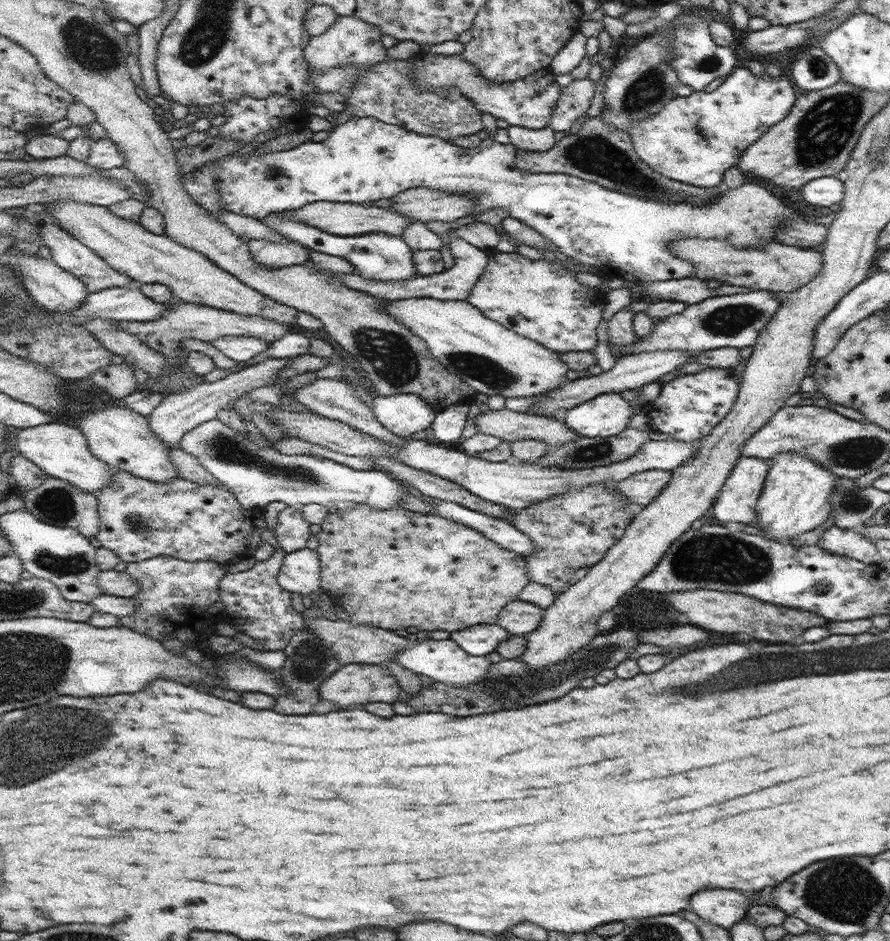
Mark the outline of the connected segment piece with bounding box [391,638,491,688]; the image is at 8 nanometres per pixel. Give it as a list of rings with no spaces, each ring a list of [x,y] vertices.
[[[449,638],[447,640],[423,640],[423,642],[417,640],[407,650],[399,652],[391,662],[397,662],[399,666],[411,670],[415,676],[427,676],[433,682],[443,682],[443,684],[449,684],[453,688],[479,682],[481,678],[485,678],[485,674],[491,668],[491,662],[487,662],[483,656],[465,654],[457,646],[457,642],[453,642]]]

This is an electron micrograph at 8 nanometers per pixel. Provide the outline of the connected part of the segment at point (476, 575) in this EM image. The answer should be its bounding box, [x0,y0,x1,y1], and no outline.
[317,504,531,630]

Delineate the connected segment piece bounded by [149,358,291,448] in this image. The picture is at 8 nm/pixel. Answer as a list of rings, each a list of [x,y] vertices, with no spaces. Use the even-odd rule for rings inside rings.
[[[267,358],[255,366],[249,366],[249,368],[239,368],[235,374],[229,374],[213,384],[195,384],[183,392],[177,392],[177,394],[167,394],[163,396],[159,408],[149,416],[151,424],[153,424],[153,430],[157,432],[159,440],[163,444],[167,444],[167,448],[179,448],[181,446],[181,438],[197,428],[199,424],[205,424],[209,420],[215,420],[217,412],[219,410],[227,410],[239,396],[247,394],[251,388],[259,388],[259,386],[267,386],[271,382],[277,382],[277,372],[281,368],[285,368],[291,360],[289,358]]]

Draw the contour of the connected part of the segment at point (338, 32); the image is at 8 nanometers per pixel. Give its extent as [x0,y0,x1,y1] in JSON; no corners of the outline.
[303,16,387,72]

